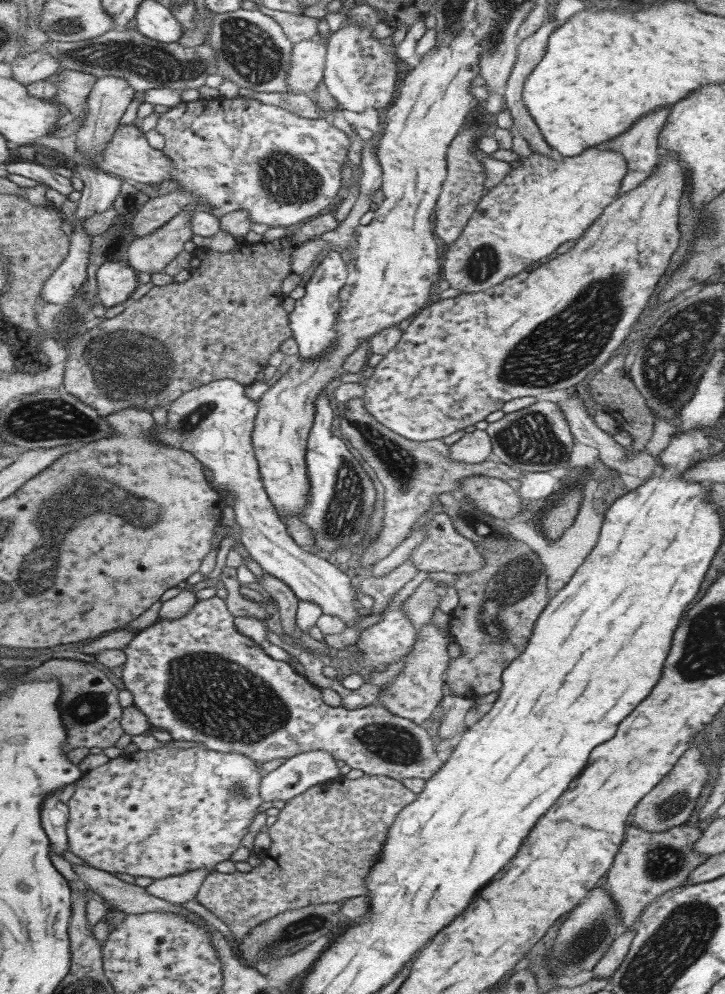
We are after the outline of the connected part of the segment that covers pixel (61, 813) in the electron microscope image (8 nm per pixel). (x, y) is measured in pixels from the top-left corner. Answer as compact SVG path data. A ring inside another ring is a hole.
M48 794L42 802L42 826L51 842L51 850L61 855L68 848L65 827L68 806L57 799L57 794Z

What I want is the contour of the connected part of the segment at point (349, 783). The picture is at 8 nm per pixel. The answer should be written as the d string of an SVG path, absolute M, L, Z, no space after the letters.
M362 775L357 779L339 776L322 786L310 786L286 801L276 815L275 822L267 826L269 847L254 853L259 862L262 862L261 865L253 867L249 872L234 871L230 874L213 869L201 883L193 899L219 918L235 939L240 939L251 927L284 910L363 896L366 894L364 878L378 859L389 825L397 813L413 802L415 797L416 794L403 787L399 781L381 775Z

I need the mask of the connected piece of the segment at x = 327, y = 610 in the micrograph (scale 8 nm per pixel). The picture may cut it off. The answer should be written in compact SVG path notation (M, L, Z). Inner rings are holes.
M221 379L216 381L209 381L207 384L199 385L191 390L188 390L185 393L181 393L174 401L171 401L169 406L166 408L166 418L164 423L154 423L152 426L151 434L154 440L158 440L158 442L166 443L166 446L173 446L174 448L180 448L181 450L186 450L190 452L205 468L208 468L211 471L211 481L210 485L218 491L218 495L221 497L222 494L219 493L219 490L226 490L230 496L232 496L232 503L230 507L233 510L233 516L235 520L235 528L240 530L240 544L243 545L243 548L247 550L247 554L253 561L255 561L261 570L264 571L266 574L277 578L277 580L281 580L284 584L291 590L292 594L295 596L297 600L303 600L303 602L311 602L311 604L317 604L319 608L321 608L321 612L323 614L330 614L336 617L339 617L339 620L343 622L345 628L352 627L357 625L358 622L358 614L355 613L354 608L357 608L359 605L356 599L356 590L350 586L350 576L342 574L339 567L327 562L325 559L321 559L317 557L317 555L312 555L311 553L302 550L292 539L287 535L287 531L285 531L285 524L283 524L282 520L276 515L276 510L274 506L271 504L265 489L263 488L262 482L260 480L260 474L258 473L258 463L254 457L254 450L251 444L251 433L252 428L254 425L254 416L256 415L256 408L257 408L257 400L251 400L250 398L246 397L246 393L244 390L243 385L231 380Z

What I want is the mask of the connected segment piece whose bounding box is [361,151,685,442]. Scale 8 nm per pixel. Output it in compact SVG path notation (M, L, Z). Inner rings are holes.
M659 151L658 155L665 160L661 167L657 169L654 166L652 173L641 184L622 193L617 200L609 203L602 214L576 239L576 245L567 252L553 256L552 259L529 272L521 271L487 290L461 293L452 298L439 299L435 303L427 305L426 308L420 309L415 316L409 319L409 325L402 332L400 339L384 354L384 358L381 358L381 362L373 368L371 375L363 380L362 407L379 424L386 426L395 434L407 440L425 442L449 436L457 430L479 422L487 414L499 410L504 402L513 400L513 398L536 397L543 392L549 392L549 390L559 390L560 388L563 390L563 388L575 386L589 372L598 371L605 364L605 361L613 356L613 352L619 348L619 344L621 346L623 338L629 334L629 328L633 326L633 322L637 320L641 310L647 306L647 300L653 294L659 276L663 274L671 254L679 244L679 230L677 229L679 208L677 205L681 193L685 190L684 169L675 153L662 151L661 154Z

